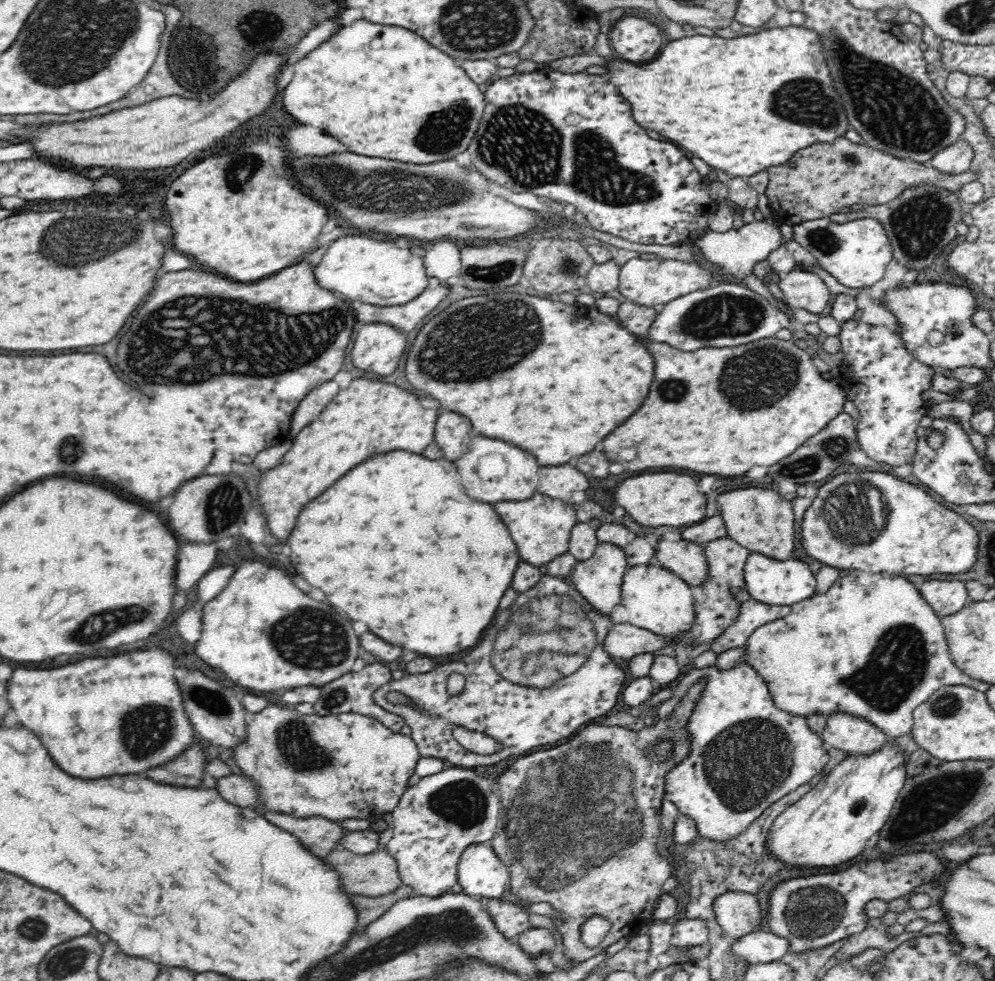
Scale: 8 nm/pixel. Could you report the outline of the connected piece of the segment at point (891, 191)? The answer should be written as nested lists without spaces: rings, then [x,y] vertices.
[[[845,136],[838,137],[829,143],[814,143],[808,148],[802,148],[786,164],[770,167],[766,171],[769,174],[769,183],[765,194],[769,200],[773,217],[782,225],[795,225],[804,221],[829,218],[842,206],[886,204],[900,196],[907,188],[920,186],[920,184],[931,184],[945,188],[950,192],[957,192],[965,184],[976,181],[979,175],[978,171],[970,170],[966,170],[962,174],[946,174],[932,164],[899,159],[892,156],[891,153],[885,153],[870,145],[864,145],[864,142],[851,142]]]

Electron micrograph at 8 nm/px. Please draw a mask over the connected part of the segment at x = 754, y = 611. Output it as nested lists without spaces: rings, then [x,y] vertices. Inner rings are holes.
[[[756,599],[742,602],[735,623],[714,639],[709,650],[717,656],[730,649],[745,649],[748,639],[758,627],[788,616],[791,606],[764,604]]]

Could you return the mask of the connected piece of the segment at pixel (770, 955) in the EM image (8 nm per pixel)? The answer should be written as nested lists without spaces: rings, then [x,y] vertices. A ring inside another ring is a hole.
[[[752,931],[731,940],[730,947],[737,959],[750,965],[778,961],[788,953],[788,941],[770,932]]]

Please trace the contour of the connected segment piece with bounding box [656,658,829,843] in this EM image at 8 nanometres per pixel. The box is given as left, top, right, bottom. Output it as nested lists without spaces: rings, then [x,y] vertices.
[[[741,658],[726,670],[722,670],[716,662],[680,676],[678,683],[670,688],[670,698],[658,706],[656,720],[669,719],[688,688],[702,676],[707,678],[707,683],[689,718],[691,753],[672,772],[666,774],[663,799],[672,802],[682,814],[694,820],[698,840],[730,842],[744,834],[766,809],[822,772],[829,754],[823,738],[810,728],[806,717],[791,715],[777,708],[766,681]]]

